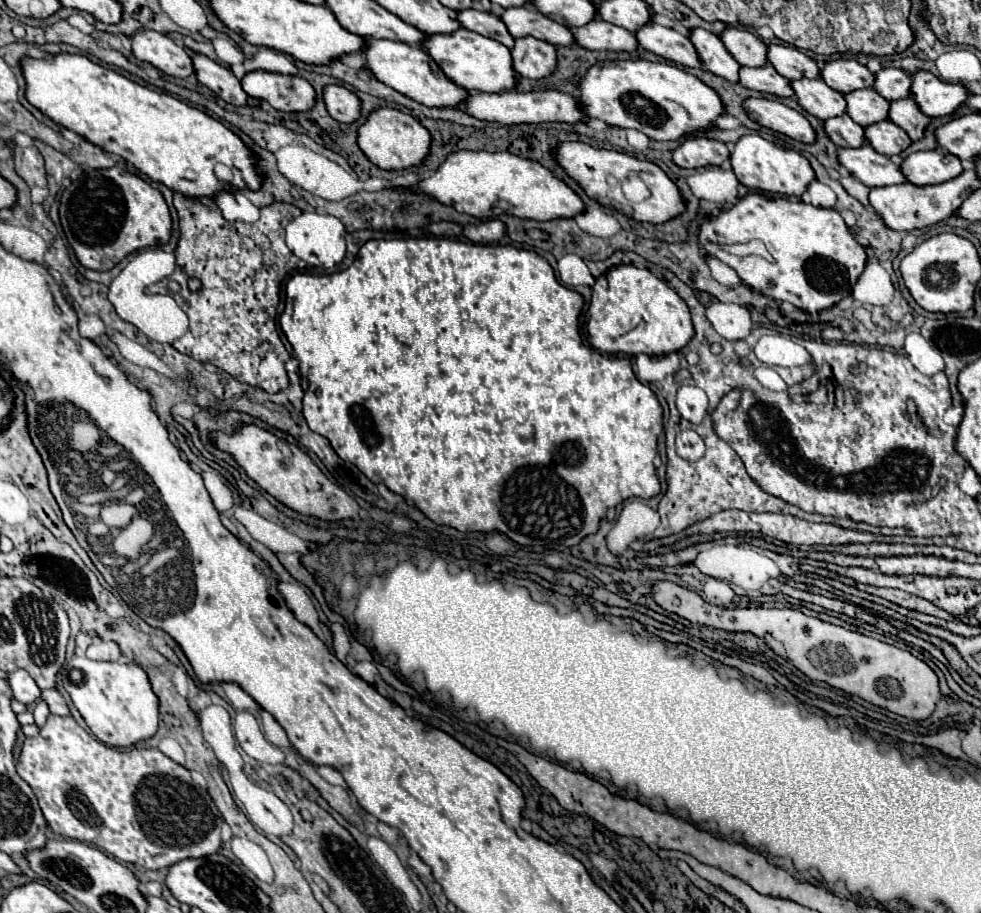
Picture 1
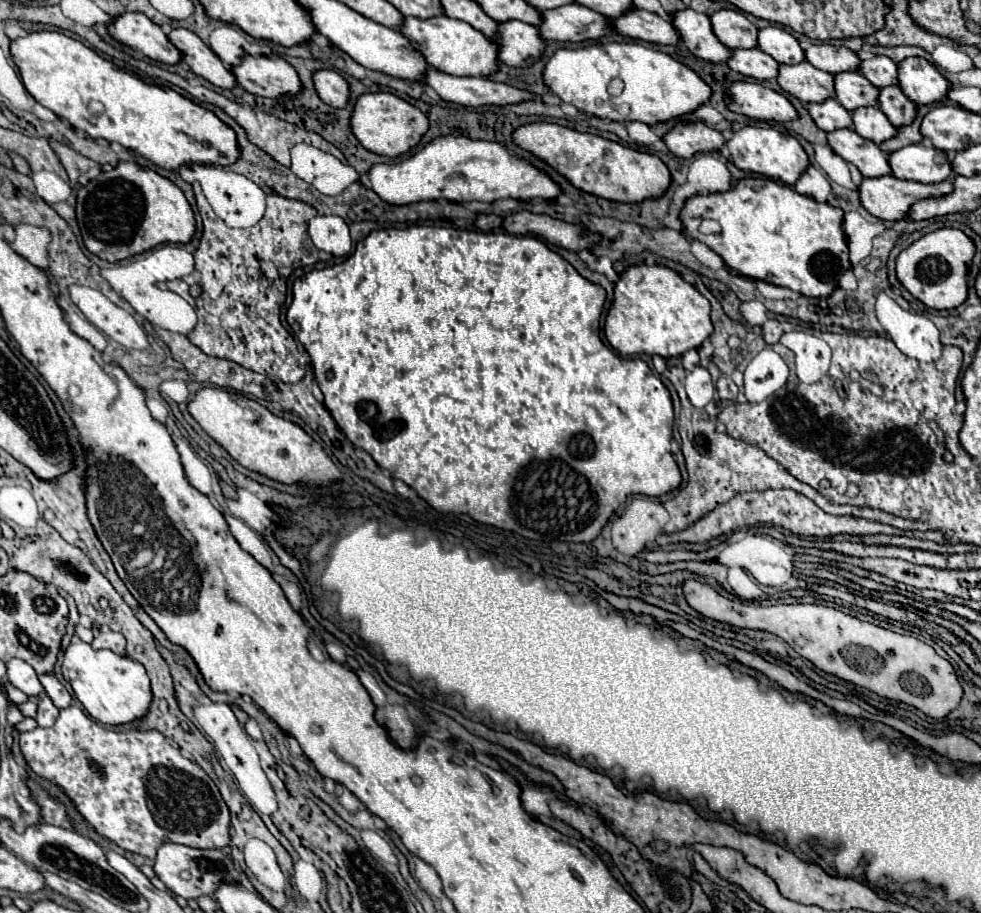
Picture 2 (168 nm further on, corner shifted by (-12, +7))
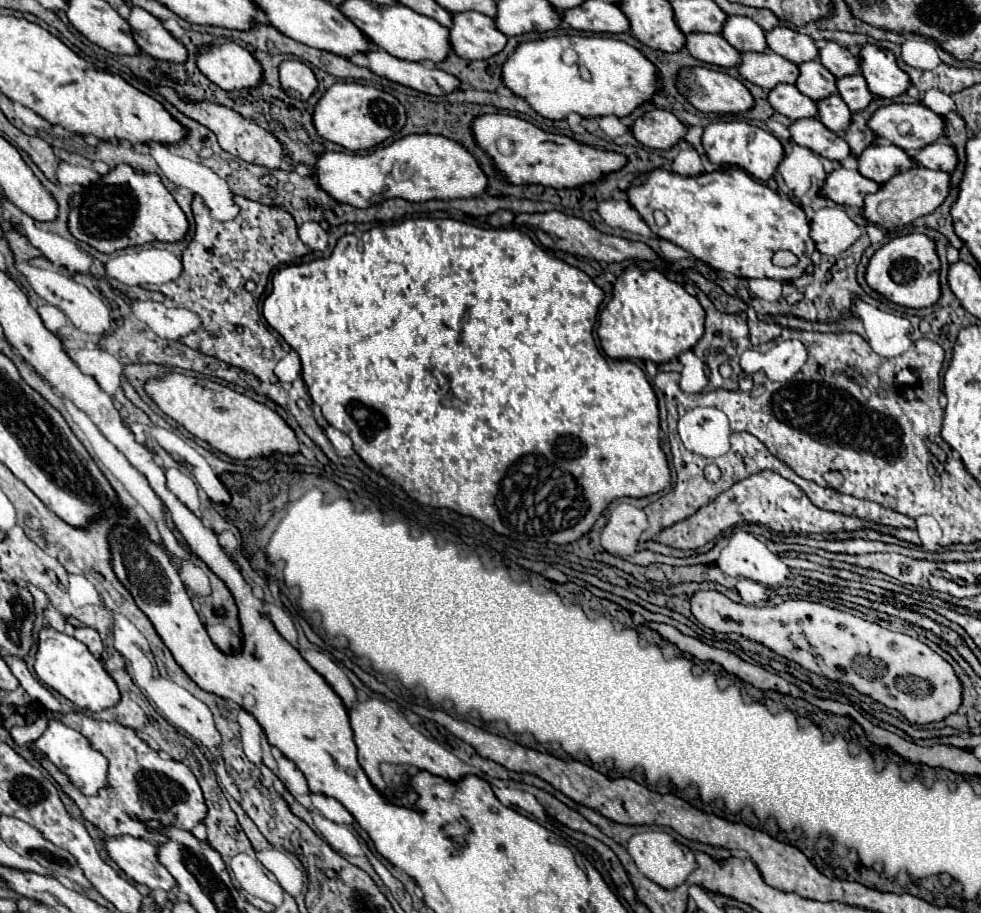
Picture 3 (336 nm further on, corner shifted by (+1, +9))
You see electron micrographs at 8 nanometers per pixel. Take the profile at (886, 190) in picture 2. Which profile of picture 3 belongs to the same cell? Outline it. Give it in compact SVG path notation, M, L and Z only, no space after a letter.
M839 167L825 177L817 195L827 197L837 205L861 207L863 197L873 191L877 191L877 183L873 183L871 179L865 179L855 169Z

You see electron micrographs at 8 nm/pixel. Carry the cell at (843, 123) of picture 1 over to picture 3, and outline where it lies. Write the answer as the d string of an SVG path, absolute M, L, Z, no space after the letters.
M779 83L771 91L767 91L767 101L777 113L789 117L791 121L803 117L817 117L817 107L813 107L813 99L801 95L797 87L787 83Z

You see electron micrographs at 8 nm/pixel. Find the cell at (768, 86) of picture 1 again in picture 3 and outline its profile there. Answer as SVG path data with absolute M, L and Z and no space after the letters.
M699 31L687 33L685 35L685 49L691 57L711 63L711 65L737 67L737 63L741 63L739 51L729 47L729 43L725 43L725 39L721 39L721 35L699 33Z

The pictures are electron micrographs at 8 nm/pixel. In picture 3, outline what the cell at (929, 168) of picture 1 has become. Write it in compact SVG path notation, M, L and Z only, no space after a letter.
M891 143L871 145L857 157L857 171L875 183L883 183L897 171L909 171L909 167L913 167L909 155Z

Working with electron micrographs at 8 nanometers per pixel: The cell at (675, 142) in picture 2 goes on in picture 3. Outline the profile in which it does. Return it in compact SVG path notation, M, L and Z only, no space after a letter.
M653 109L635 119L631 125L631 135L647 147L669 149L683 139L685 129L687 125L683 125L673 113Z

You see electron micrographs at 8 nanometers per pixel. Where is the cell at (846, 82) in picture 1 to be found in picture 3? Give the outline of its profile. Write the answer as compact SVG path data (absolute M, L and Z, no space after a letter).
M775 27L767 31L765 37L767 37L767 45L771 51L775 51L777 55L793 63L817 59L817 45L813 43L811 37L799 31L793 31L789 27Z

